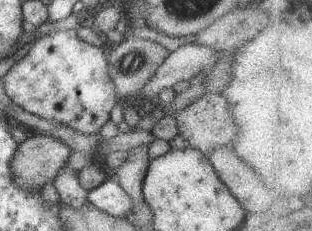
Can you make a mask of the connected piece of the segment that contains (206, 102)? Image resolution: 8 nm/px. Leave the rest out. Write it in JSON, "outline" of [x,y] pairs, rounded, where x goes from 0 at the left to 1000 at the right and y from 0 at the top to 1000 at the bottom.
{"outline":[[[628,407],[619,442],[558,494],[571,571],[599,602],[609,632],[670,667],[696,632],[740,623],[760,554],[747,511],[721,494],[728,433],[708,407]]]}

